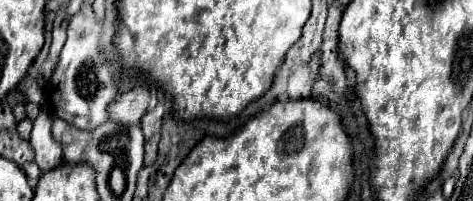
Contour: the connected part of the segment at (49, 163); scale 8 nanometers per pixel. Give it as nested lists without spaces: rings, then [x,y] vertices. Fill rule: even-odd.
[[[42,109],[34,121],[34,129],[30,135],[30,143],[36,149],[36,163],[42,171],[50,171],[62,163],[60,143],[56,143],[54,137],[50,135],[50,127],[52,127],[52,113],[48,109]]]

